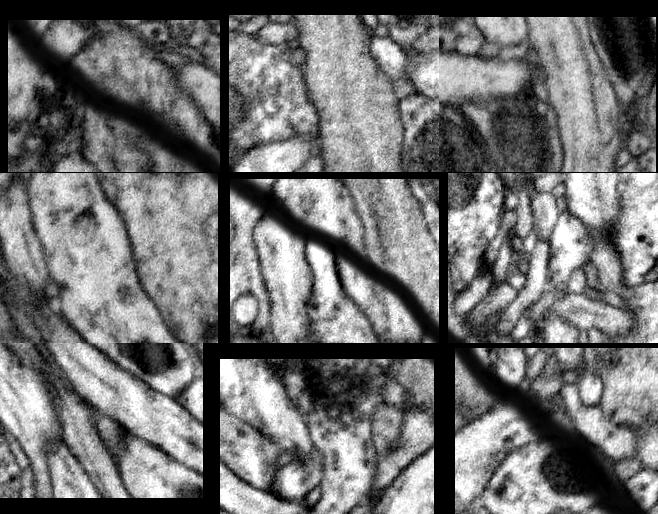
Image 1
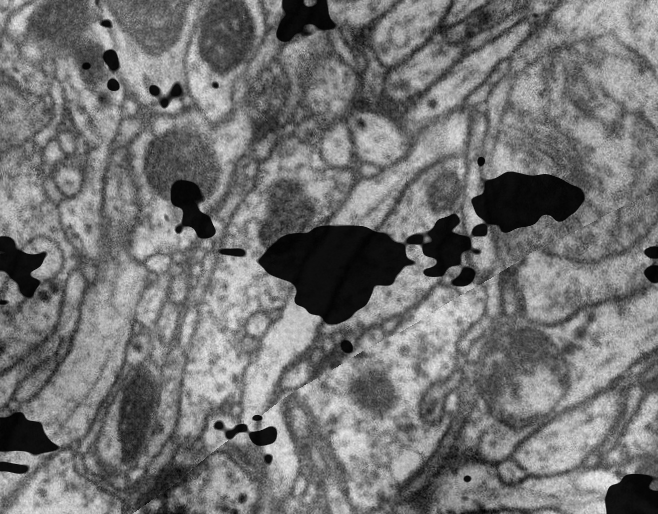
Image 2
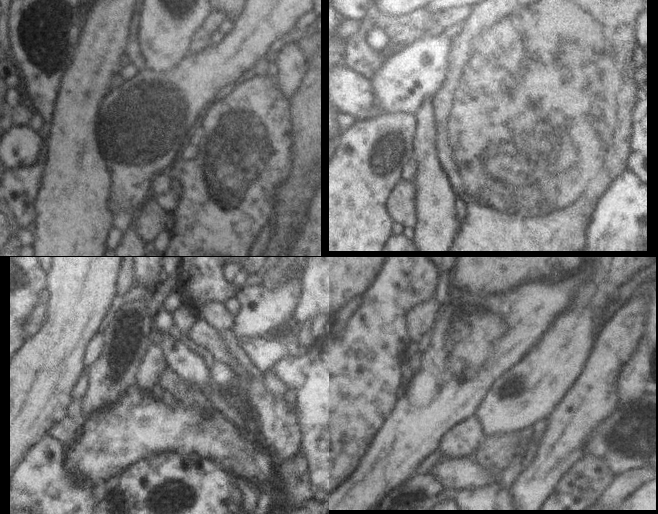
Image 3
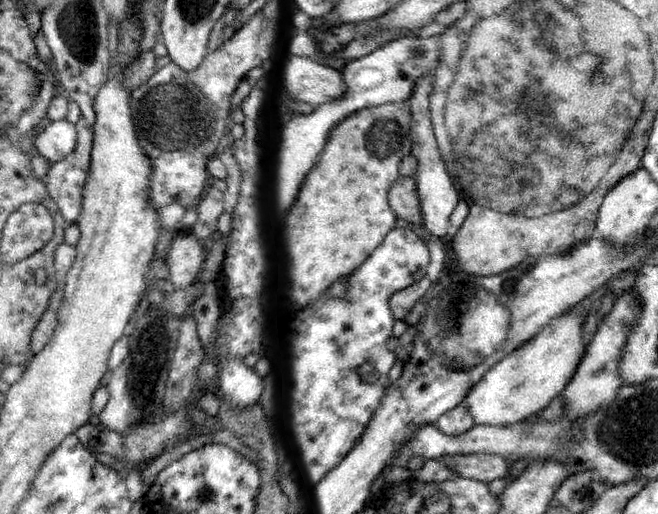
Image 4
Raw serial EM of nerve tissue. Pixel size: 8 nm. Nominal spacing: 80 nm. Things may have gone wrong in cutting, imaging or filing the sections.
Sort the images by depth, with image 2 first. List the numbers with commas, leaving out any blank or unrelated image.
2, 4, 3, 1

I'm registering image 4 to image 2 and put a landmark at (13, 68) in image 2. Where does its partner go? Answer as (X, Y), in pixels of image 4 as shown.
(0, 43)

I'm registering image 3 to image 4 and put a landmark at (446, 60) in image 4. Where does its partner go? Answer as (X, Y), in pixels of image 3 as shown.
(445, 68)

